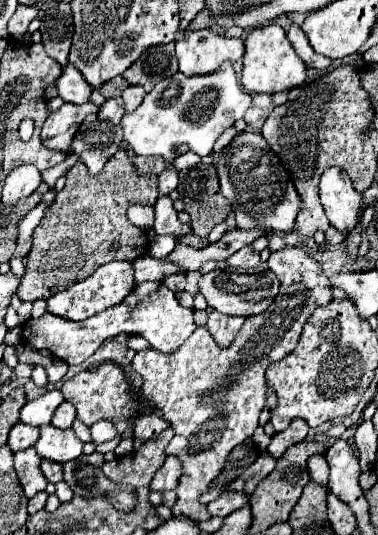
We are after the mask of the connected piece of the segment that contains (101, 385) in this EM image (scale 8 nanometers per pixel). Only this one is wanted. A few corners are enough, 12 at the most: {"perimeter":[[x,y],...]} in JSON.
{"perimeter":[[114,362],[64,382],[66,402],[86,426],[140,410]]}

